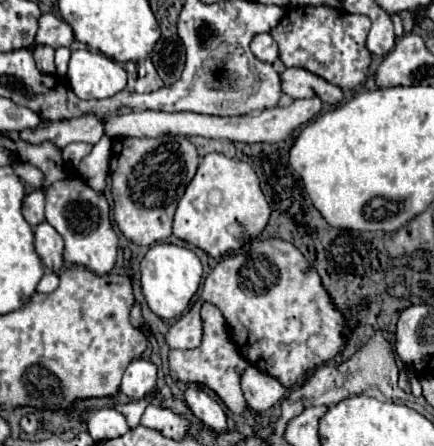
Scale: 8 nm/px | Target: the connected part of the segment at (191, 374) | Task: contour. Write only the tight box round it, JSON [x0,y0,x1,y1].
[168,302,248,414]

